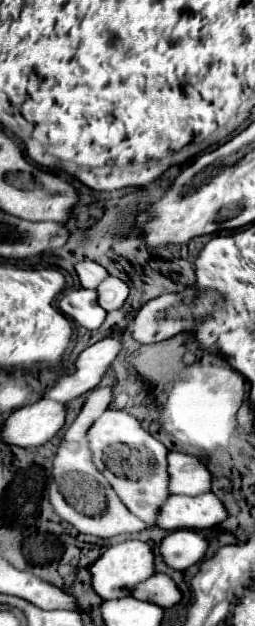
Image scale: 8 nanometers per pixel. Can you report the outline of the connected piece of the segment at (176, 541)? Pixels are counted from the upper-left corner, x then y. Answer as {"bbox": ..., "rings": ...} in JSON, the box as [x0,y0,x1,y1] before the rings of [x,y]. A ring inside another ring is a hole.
{"bbox":[161,531,209,571],"rings":[[[173,531],[161,541],[161,555],[165,563],[173,569],[185,571],[193,565],[197,565],[209,549],[209,543],[205,537],[201,537],[197,531]]]}

